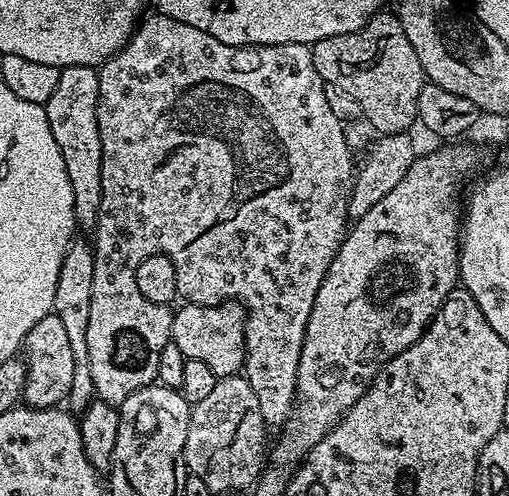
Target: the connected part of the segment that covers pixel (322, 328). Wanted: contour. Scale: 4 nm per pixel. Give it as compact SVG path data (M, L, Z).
M456 143L453 145L456 145L453 149L441 147L428 157L416 157L406 175L399 180L398 185L388 195L379 199L378 203L362 219L358 219L349 228L344 241L340 245L340 250L337 251L322 283L316 289L316 299L308 320L302 355L298 359L296 403L292 406L292 416L288 418L287 424L279 432L281 435L276 441L276 446L273 449L271 446L271 464L273 461L276 465L299 466L304 458L308 456L308 452L341 421L344 413L350 411L350 407L354 407L354 403L358 403L358 399L362 399L362 395L368 389L368 382L378 375L381 367L386 363L390 363L390 359L394 359L394 355L406 351L406 347L410 347L428 330L429 323L436 318L436 312L444 306L444 301L451 295L452 290L457 288L460 281L460 236L462 234L462 201L461 203L459 201L460 181L466 180L475 171L475 152L477 150L468 143Z

